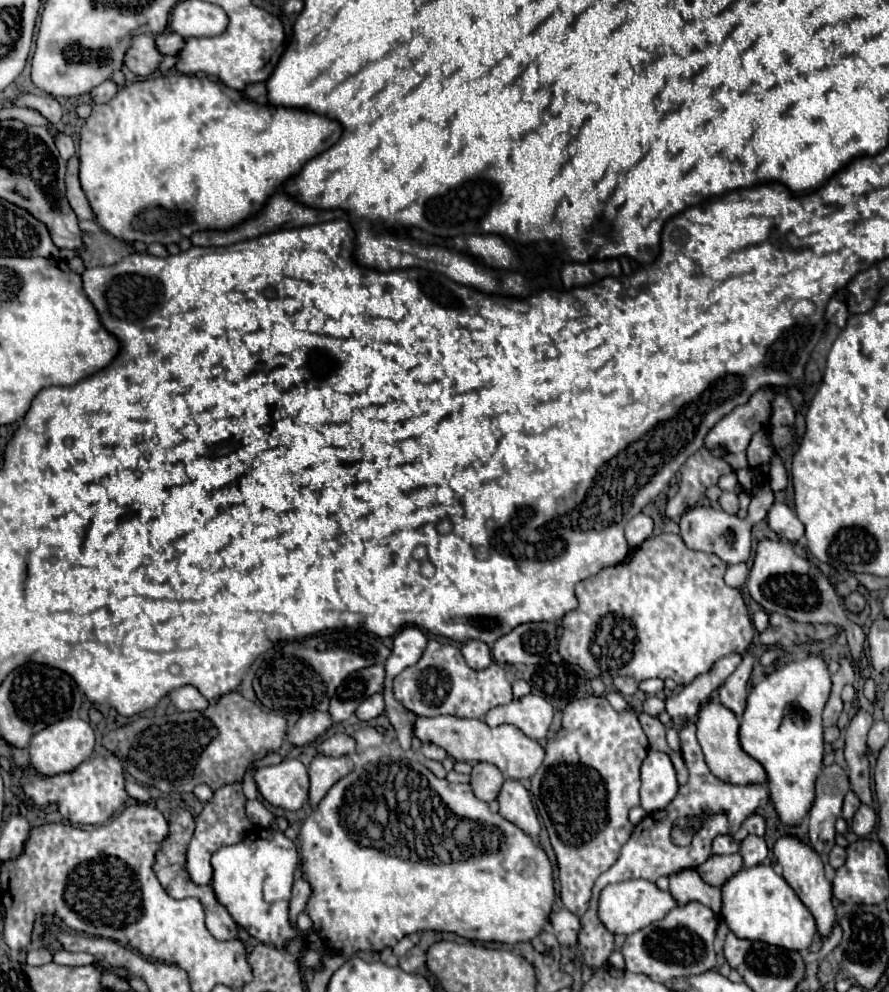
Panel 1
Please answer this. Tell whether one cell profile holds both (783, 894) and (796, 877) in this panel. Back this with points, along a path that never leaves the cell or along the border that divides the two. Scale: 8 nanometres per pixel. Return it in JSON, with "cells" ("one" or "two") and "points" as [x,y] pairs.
{"cells":"two","points":[[781,873],[786,882],[792,887],[792,890],[796,892],[802,904],[814,916],[818,935]]}

